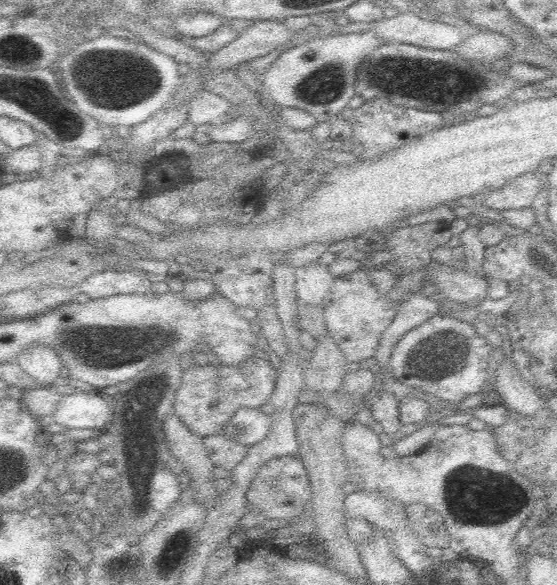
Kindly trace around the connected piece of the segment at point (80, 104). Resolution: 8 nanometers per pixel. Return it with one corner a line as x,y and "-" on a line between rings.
95,31
85,42
74,46
59,61
62,71
62,84
67,99
84,114
102,122
108,132
117,127
121,131
133,128
146,122
154,113
162,110
169,100
177,93
180,86
180,76
176,76
176,61
167,58
162,52
152,50
144,42
134,42
126,38
116,38
114,32

